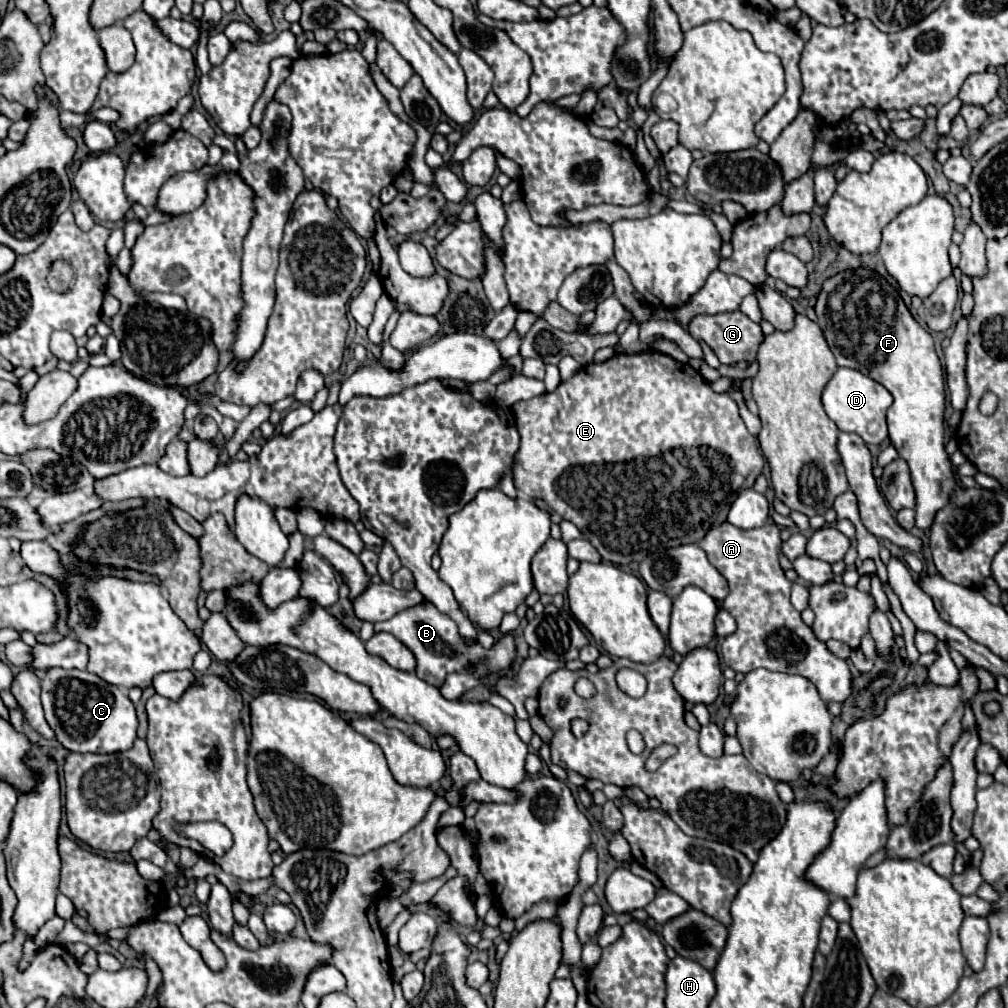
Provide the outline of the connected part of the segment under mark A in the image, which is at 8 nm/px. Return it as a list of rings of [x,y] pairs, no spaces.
[[[730,522],[708,530],[708,534],[698,542],[698,546],[708,554],[710,564],[728,580],[730,586],[722,608],[736,618],[738,630],[722,644],[724,662],[732,670],[744,674],[754,668],[800,674],[818,688],[824,702],[842,702],[850,696],[852,690],[848,662],[834,656],[826,642],[814,638],[810,626],[802,622],[800,612],[790,604],[792,582],[786,580],[778,564],[780,544],[782,540],[776,524],[742,530]]]

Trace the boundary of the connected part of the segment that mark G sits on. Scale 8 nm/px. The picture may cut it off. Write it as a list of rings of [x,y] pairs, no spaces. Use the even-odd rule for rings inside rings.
[[[738,310],[730,312],[730,314],[712,314],[712,316],[710,314],[698,314],[690,320],[688,332],[694,340],[706,342],[714,350],[718,360],[726,366],[732,366],[732,364],[738,364],[738,362],[752,364],[756,360],[756,350],[758,350],[760,342],[764,340],[760,326]]]

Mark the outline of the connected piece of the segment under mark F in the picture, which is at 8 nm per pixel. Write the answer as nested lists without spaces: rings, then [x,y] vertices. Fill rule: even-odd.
[[[868,268],[848,270],[848,272],[840,272],[828,278],[824,282],[822,292],[818,294],[814,308],[818,314],[818,324],[824,330],[824,336],[828,340],[830,350],[836,356],[838,366],[854,368],[870,376],[894,396],[894,404],[888,408],[888,414],[886,414],[890,440],[894,448],[898,450],[898,454],[908,462],[910,472],[912,472],[912,482],[916,490],[916,526],[920,530],[928,530],[934,514],[948,504],[950,492],[956,488],[952,462],[948,460],[948,454],[944,450],[944,402],[946,402],[944,374],[942,374],[942,366],[936,356],[936,350],[934,350],[932,336],[912,318],[912,314],[904,306],[896,288],[890,286],[882,276],[878,276],[874,270],[868,270]],[[840,294],[862,294],[862,298],[856,300],[856,308],[858,308],[856,314],[840,316]]]

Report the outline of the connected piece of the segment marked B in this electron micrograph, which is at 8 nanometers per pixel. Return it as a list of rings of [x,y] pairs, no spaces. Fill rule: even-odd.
[[[424,598],[418,606],[410,606],[410,608],[402,610],[402,612],[398,612],[390,620],[374,624],[374,630],[376,632],[390,632],[402,644],[406,644],[414,652],[414,656],[416,656],[416,662],[418,662],[416,674],[424,682],[428,682],[428,684],[432,684],[436,688],[442,686],[446,674],[450,674],[450,672],[464,672],[468,666],[474,666],[474,674],[480,680],[484,680],[484,676],[488,672],[492,672],[492,670],[500,672],[502,668],[510,666],[514,656],[516,656],[514,638],[510,634],[502,636],[492,648],[484,648],[480,644],[466,646],[466,642],[458,634],[456,622],[450,620],[448,616],[444,616],[440,610],[436,610],[436,606],[428,598]]]

